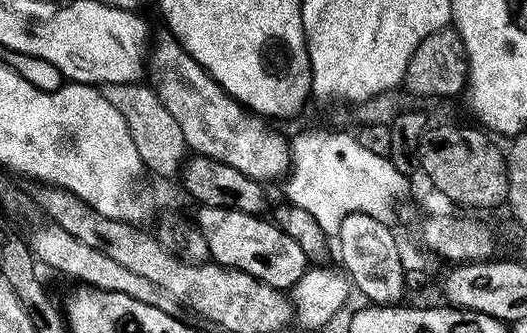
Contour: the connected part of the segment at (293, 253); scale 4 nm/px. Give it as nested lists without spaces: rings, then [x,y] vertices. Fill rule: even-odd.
[[[206,205],[196,211],[195,220],[209,241],[209,255],[216,264],[255,275],[255,279],[282,291],[292,290],[293,284],[310,268],[311,261],[303,247],[272,220],[264,221],[264,216]]]

